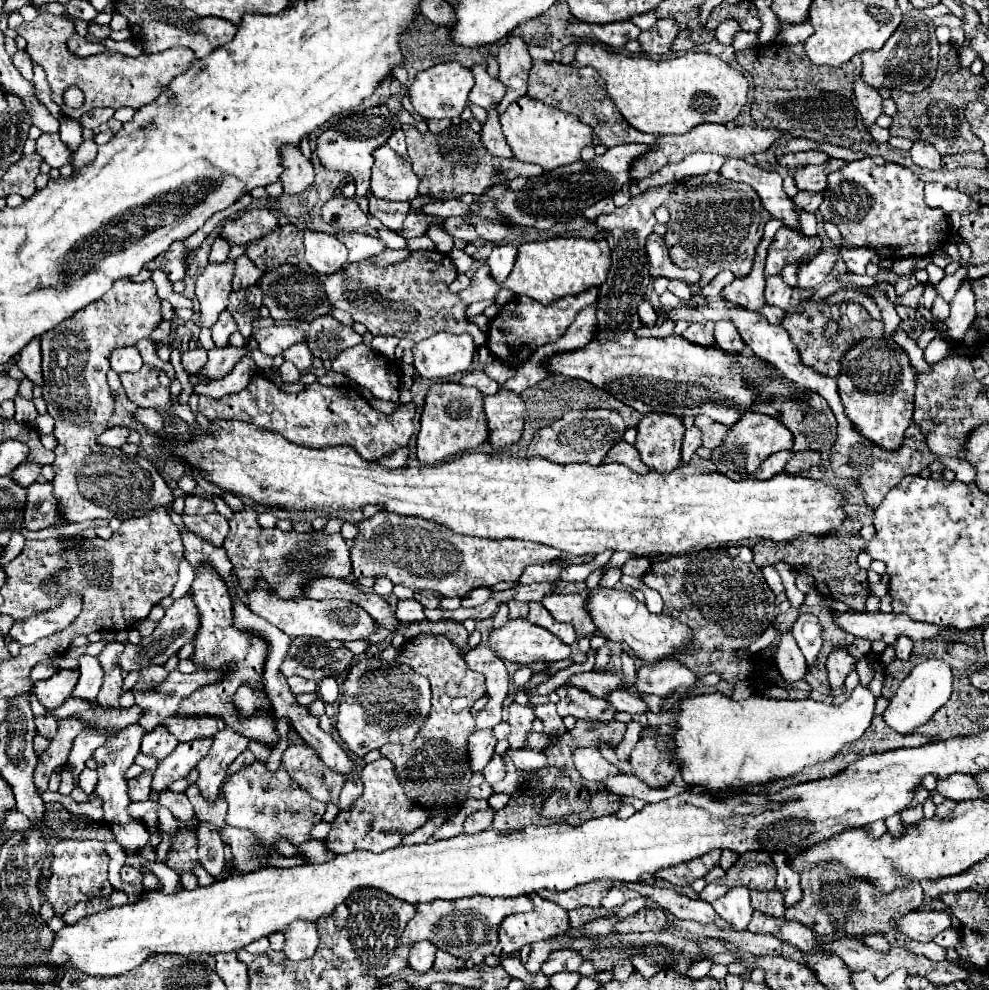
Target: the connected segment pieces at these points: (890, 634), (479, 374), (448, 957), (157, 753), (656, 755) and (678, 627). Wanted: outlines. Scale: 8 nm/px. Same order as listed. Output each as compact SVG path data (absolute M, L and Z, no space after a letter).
M832 612L834 622L848 634L856 636L856 638L866 638L866 640L884 640L886 644L894 644L896 638L900 634L916 640L924 640L924 638L934 638L938 636L944 628L932 626L932 624L924 624L924 622L914 622L912 618L908 618L906 614L884 614L884 612Z
M478 366L476 370L464 374L464 376L460 378L460 384L464 384L464 386L476 386L484 396L496 394L496 392L500 390L500 384L494 382L492 378L488 378L480 366Z
M439 948L436 952L436 962L434 962L434 970L452 970L452 968L466 968L466 966L472 966L448 952L444 952Z
M156 726L156 730L144 734L142 738L142 754L152 756L156 760L164 760L176 746L178 740L164 726Z
M656 736L640 738L630 754L630 764L636 770L636 776L652 788L664 788L678 772L678 766L668 758L668 752L656 748Z
M594 588L586 596L586 610L596 624L598 632L602 632L612 642L624 642L640 660L654 662L666 656L672 656L674 650L686 648L692 640L692 630L672 616L652 614L644 602L638 602L630 592L622 592L616 588Z

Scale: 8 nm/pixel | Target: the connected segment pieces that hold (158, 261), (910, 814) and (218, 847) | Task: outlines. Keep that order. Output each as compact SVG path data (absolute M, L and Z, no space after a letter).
M174 242L164 254L156 256L146 264L148 270L162 270L170 282L178 282L186 276L186 248L182 242Z
M918 804L918 806L914 806L914 808L904 808L904 810L902 810L902 822L912 824L912 826L916 826L922 816L924 816L922 804Z
M200 828L198 830L198 860L208 874L218 878L226 866L224 862L224 842L218 830Z

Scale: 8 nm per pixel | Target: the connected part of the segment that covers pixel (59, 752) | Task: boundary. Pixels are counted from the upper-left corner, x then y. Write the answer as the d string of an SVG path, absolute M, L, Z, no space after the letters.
M62 720L58 724L60 724L60 728L58 728L56 736L52 738L50 748L38 756L38 766L34 770L34 784L36 784L38 794L48 790L50 774L58 766L62 766L62 762L66 762L66 758L68 758L68 754L72 750L72 742L74 742L76 734L80 730L84 730L80 720Z

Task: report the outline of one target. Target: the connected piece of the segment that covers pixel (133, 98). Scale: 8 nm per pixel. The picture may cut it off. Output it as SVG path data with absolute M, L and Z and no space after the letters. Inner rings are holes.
M40 10L32 22L22 22L16 32L18 32L18 36L26 38L28 56L44 68L50 90L52 90L52 98L62 108L62 114L68 118L76 118L76 120L84 112L88 112L92 108L102 108L102 106L110 106L114 110L130 106L130 108L138 110L140 106L158 98L168 88L168 82L172 82L172 78L188 72L196 60L196 54L192 54L192 50L188 50L184 46L174 46L174 48L168 48L158 54L144 52L136 58L130 58L130 56L124 56L124 54L112 52L112 50L104 50L96 56L80 58L80 56L70 54L70 50L66 48L66 40L74 32L72 20L58 18L44 10ZM70 86L76 86L84 92L84 104L80 108L68 108L62 100L64 90Z

